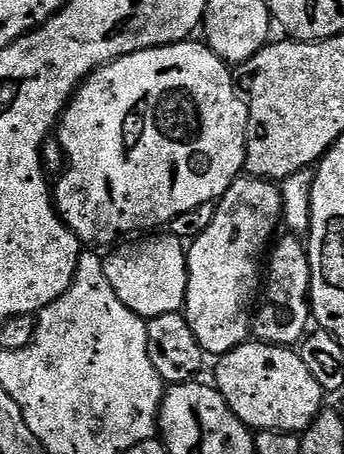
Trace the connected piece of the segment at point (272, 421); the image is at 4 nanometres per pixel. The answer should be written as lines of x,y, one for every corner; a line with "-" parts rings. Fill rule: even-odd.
248,339
240,347
221,354
217,361
213,384
230,410
251,431
301,435
324,408
324,394
320,383
312,379
297,348

